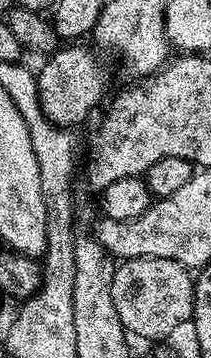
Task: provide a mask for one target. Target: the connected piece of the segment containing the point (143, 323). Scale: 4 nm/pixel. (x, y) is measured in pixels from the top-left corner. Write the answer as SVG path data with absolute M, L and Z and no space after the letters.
M143 257L122 260L117 264L115 278L111 282L111 298L115 310L119 310L119 322L123 322L130 337L142 336L148 342L165 342L180 324L188 325L193 319L193 285L195 276L190 269L177 261L161 257Z

